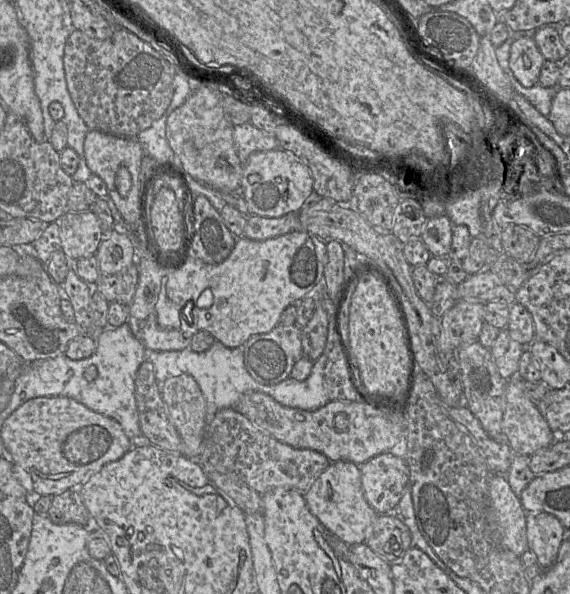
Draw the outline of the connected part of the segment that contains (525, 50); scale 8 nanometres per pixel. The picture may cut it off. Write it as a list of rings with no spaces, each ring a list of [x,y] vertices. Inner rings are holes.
[[[532,34],[522,35],[511,45],[509,67],[519,83],[526,88],[538,83],[539,73],[545,60]]]

